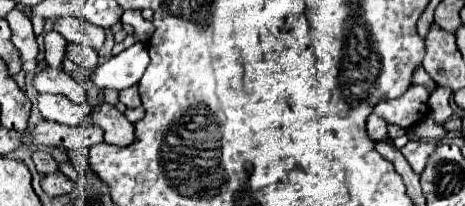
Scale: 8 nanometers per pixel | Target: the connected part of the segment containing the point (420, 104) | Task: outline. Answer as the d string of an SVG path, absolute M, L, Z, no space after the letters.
M410 86L400 98L378 102L374 114L388 120L388 124L412 128L428 116L428 98L430 90L426 86Z

